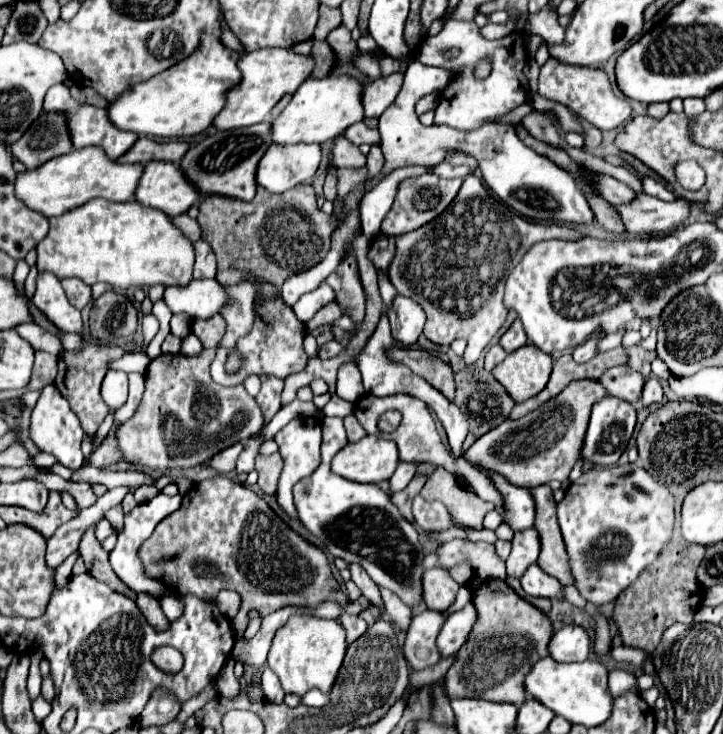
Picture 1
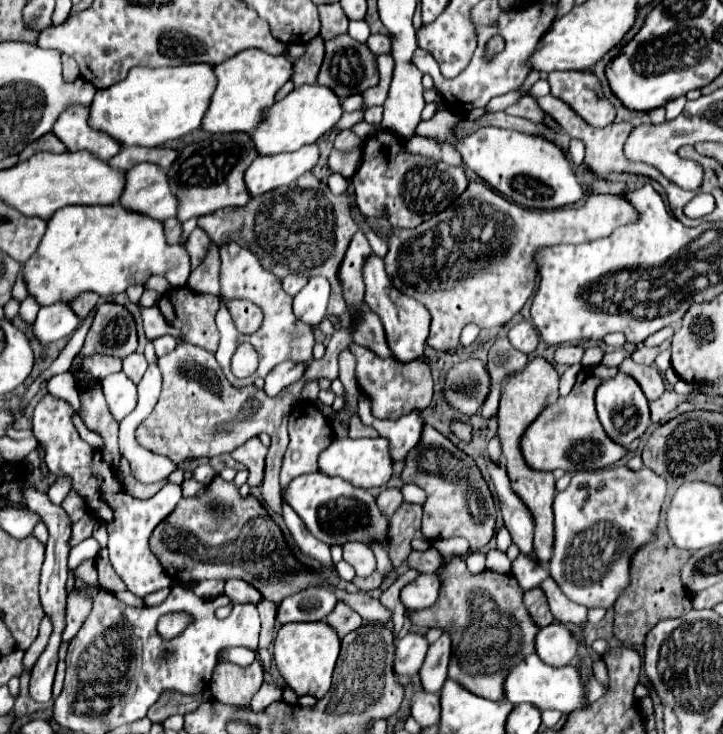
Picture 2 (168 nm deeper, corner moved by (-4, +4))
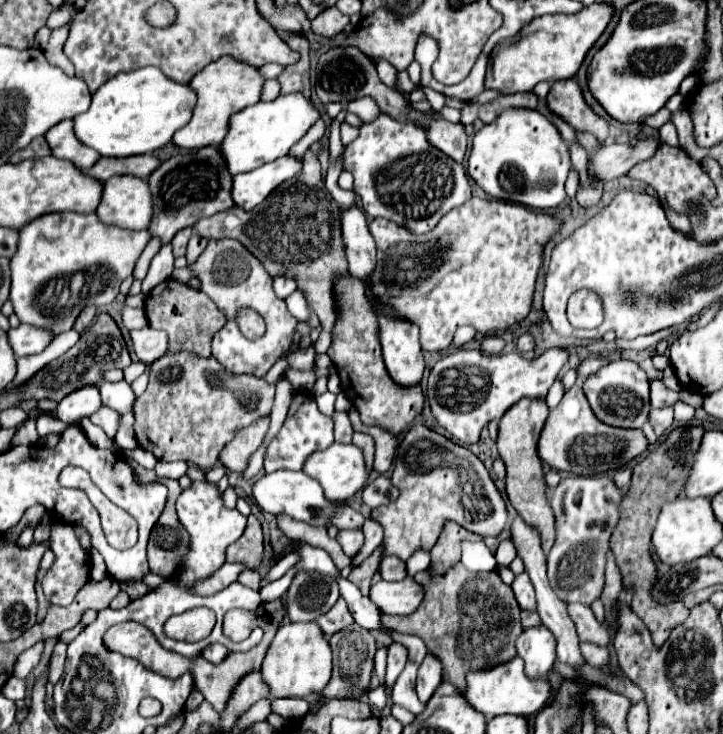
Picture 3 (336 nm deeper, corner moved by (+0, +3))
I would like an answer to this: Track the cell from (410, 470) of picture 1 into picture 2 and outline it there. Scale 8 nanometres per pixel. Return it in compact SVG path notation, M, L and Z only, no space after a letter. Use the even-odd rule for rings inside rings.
M386 488L386 490L382 490L382 492L378 494L376 502L380 504L378 508L380 508L382 512L386 512L386 518L390 518L390 516L396 512L396 508L404 502L404 498L402 498L402 492L400 492L398 488Z

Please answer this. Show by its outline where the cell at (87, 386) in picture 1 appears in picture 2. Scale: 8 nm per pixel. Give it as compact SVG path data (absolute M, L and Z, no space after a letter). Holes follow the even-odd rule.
M94 388L94 392L82 392L82 422L98 432L104 438L104 448L102 448L102 456L104 460L116 470L118 462L120 462L120 452L118 452L118 422L112 420L110 410L106 408L106 400L104 394L98 388Z

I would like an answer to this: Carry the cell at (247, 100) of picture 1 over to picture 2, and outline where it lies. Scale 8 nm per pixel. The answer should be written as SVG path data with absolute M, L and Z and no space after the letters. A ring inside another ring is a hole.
M242 50L238 54L234 54L232 58L220 62L218 66L214 66L214 74L216 74L216 90L210 98L210 106L202 118L202 124L200 128L204 132L210 132L210 134L222 134L222 132L252 132L258 122L262 120L262 110L268 108L270 104L274 104L274 94L278 92L278 88L290 80L292 76L292 62L286 58L286 56L270 56L262 50Z

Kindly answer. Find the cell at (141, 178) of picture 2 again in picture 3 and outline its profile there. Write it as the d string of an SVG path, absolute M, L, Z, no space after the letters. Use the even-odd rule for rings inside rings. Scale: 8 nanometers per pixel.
M110 177L104 183L104 195L96 213L108 225L148 229L154 215L148 181L138 177Z

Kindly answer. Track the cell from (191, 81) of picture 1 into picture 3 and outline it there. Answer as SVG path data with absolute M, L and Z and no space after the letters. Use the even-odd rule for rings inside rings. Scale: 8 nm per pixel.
M142 67L130 73L118 73L92 95L92 105L86 113L74 117L76 137L96 149L102 157L128 157L152 153L172 141L172 135L182 129L194 111L196 93L188 83L170 81L156 67Z

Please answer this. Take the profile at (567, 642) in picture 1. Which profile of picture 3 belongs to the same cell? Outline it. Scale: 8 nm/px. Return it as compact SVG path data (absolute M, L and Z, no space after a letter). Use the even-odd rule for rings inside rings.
M544 625L526 629L518 637L516 649L526 663L526 675L532 679L546 677L556 663L556 639Z

